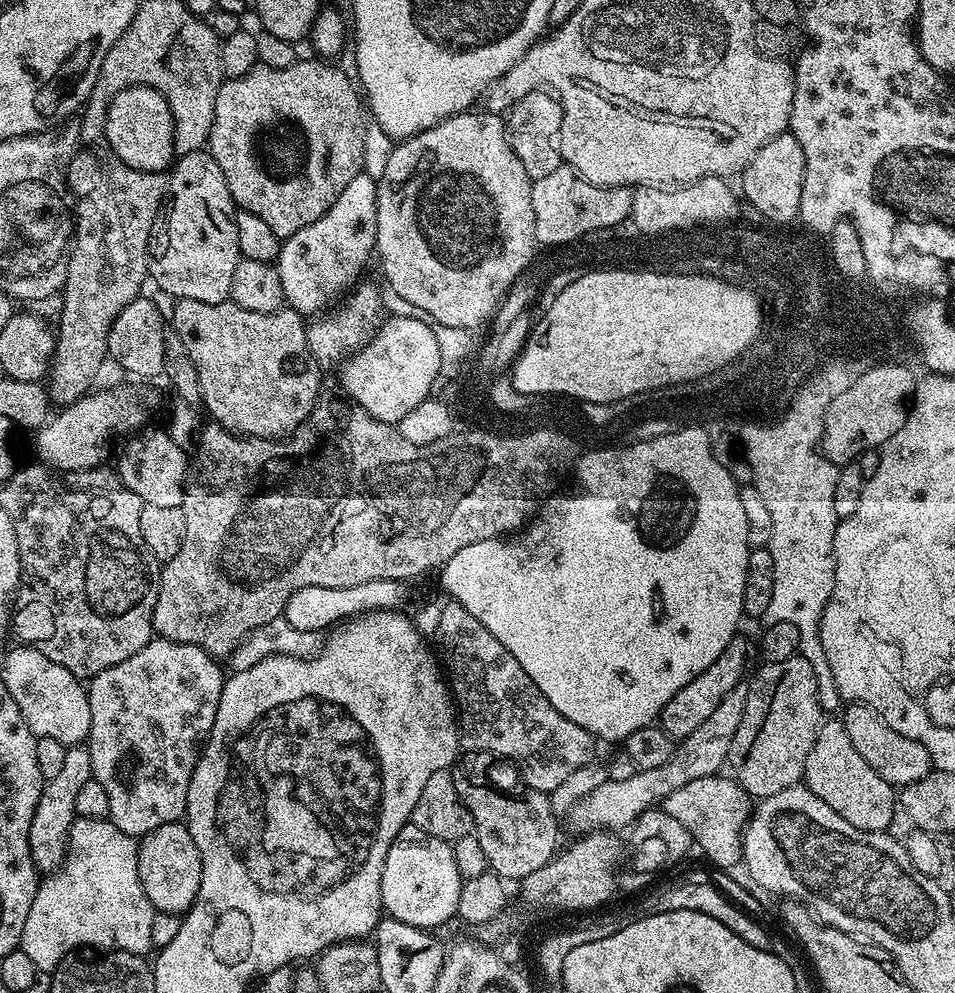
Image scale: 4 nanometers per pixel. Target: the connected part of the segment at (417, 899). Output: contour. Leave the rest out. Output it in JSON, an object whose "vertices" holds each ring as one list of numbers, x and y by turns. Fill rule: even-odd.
{"vertices":[[409,822,386,854,386,862,382,866,380,903,391,919,427,930,456,916,461,885,462,878,458,874,458,866,454,866,451,843,434,838]]}

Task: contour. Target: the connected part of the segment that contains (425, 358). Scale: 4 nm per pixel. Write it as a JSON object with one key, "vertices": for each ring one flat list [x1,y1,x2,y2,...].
{"vertices":[[408,315,412,316,392,316,389,320,387,317,371,339,343,361,339,369,343,395,373,419,387,424,397,425,410,410,429,399,433,395,432,383,440,375,433,325,419,315]]}

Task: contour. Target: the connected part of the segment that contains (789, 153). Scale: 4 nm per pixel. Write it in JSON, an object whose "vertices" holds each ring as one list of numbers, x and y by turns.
{"vertices":[[785,130,763,144,752,161,744,167,744,196,766,219,776,224,788,224,800,214,805,170,806,158,802,154,802,146,798,146,798,138,794,138,791,131]]}

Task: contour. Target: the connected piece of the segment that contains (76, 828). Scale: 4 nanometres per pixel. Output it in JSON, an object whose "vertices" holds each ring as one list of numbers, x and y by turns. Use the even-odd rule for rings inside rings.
{"vertices":[[79,818,72,823,68,830,68,843,66,845,66,855,64,863,51,873,41,883,40,889,36,892,34,903,30,908,29,917,26,918,25,929,22,932,19,949,33,959,34,964,39,973,50,974,55,971,57,965,64,959,67,959,73,952,72,950,82,946,92,946,105,951,120,951,134,953,138,955,147,955,148,950,153,947,151,939,151,925,155,916,155,908,148,898,146,898,146,890,142,886,142,882,138,878,138,844,130,834,126,834,122,830,118,830,118,826,114,826,111,820,105,818,103,820,81,820]]}

